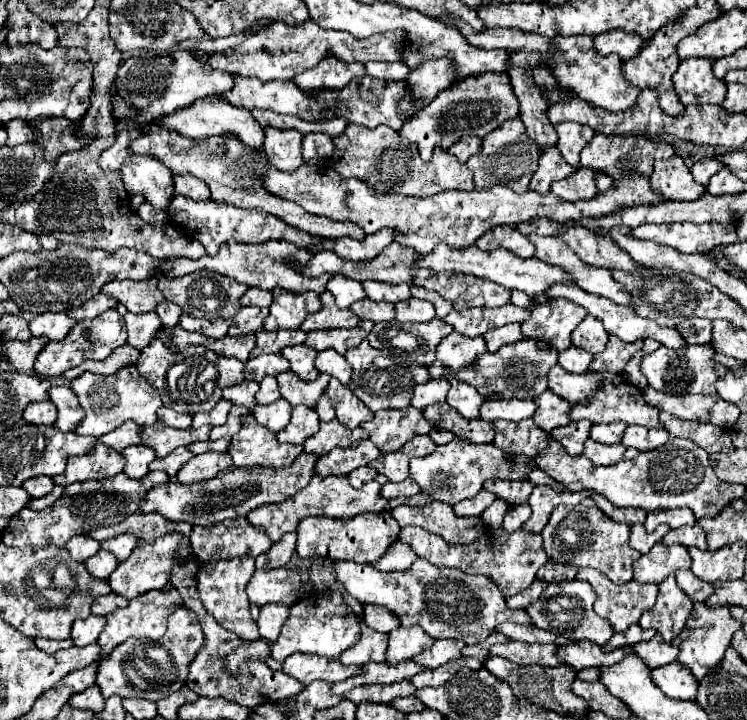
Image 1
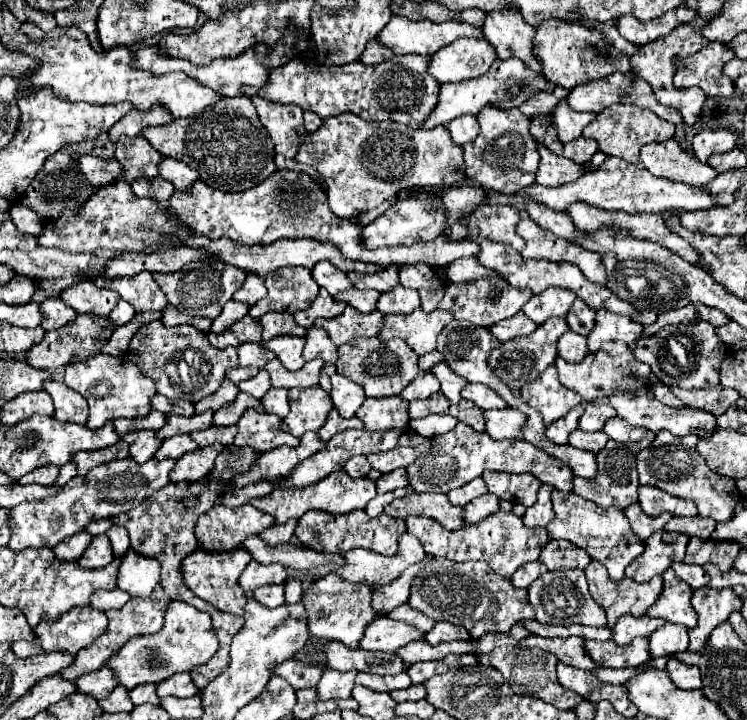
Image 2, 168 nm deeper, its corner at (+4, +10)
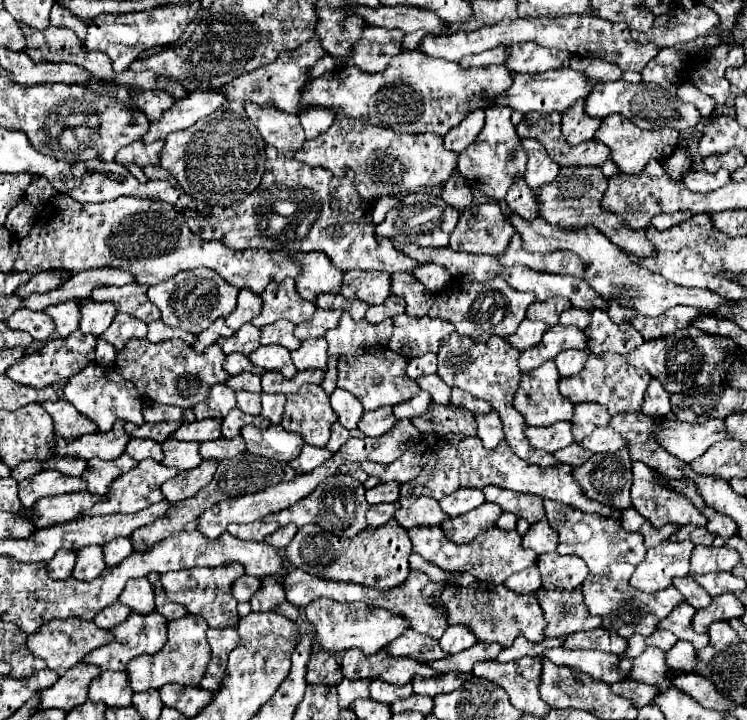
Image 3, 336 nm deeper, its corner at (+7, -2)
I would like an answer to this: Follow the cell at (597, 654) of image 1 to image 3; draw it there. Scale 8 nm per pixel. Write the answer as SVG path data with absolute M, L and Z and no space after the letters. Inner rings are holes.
M647 648L637 660L621 656L621 670L629 672L629 676L637 682L657 686L659 692L665 692L673 686L673 678L683 674L683 670L669 668L665 662L665 652L659 648Z

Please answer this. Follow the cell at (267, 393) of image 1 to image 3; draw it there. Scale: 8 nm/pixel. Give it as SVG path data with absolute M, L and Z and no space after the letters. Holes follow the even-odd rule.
M237 392L237 408L245 414L257 416L261 412L261 394L253 392Z

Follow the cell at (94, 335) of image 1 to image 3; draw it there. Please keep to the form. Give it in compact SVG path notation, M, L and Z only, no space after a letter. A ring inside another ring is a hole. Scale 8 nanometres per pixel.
M77 330L67 338L49 340L41 350L25 356L25 360L13 364L9 368L9 372L5 372L5 374L13 382L25 384L25 386L31 386L31 388L53 386L53 384L57 384L61 380L69 380L71 376L81 372L81 368L85 368L89 364L95 364L95 344L97 344L95 336L89 336L89 334L83 334L81 330Z

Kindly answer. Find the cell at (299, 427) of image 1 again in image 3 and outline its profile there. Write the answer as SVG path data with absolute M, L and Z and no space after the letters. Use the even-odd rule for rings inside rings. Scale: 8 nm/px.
M305 384L301 392L289 394L281 426L301 434L311 446L325 446L337 414L329 404L329 396L317 384Z

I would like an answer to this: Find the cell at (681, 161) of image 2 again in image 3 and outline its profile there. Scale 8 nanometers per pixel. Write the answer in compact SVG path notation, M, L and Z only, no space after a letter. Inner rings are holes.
M701 170L701 172L685 174L683 182L693 192L711 192L711 190L717 190L717 188L729 184L731 182L731 174L727 170L717 170L715 174L709 174L709 172Z

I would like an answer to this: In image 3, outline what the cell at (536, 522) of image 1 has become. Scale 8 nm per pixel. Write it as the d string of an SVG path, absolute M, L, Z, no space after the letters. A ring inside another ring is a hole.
M547 520L531 524L527 534L523 536L523 548L531 548L537 554L555 552L557 550L557 532L547 524Z

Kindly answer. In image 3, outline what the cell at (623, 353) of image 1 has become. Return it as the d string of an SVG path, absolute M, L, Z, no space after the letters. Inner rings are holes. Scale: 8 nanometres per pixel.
M599 308L591 312L591 324L585 328L585 334L589 336L589 350L593 354L627 354L643 344L641 334L631 324L615 324L609 314Z

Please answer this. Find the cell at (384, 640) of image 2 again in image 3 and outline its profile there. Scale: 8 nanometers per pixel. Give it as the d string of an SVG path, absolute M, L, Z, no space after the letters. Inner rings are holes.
M415 630L405 632L405 636L399 636L397 640L393 640L393 644L385 646L385 650L393 652L393 656L413 656L421 662L433 662L449 656L445 650L441 650L437 640L423 636Z

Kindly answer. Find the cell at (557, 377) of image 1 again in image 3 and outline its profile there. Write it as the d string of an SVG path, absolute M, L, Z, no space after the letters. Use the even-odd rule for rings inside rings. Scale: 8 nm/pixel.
M603 352L603 354L589 354L587 364L579 374L571 378L561 378L559 392L573 404L579 404L579 402L603 404L609 410L609 414L615 416L617 412L629 412L629 410L641 408L641 400L645 396L645 388L649 386L649 380L651 376L649 372L645 372L645 368L629 366L625 356L621 354Z

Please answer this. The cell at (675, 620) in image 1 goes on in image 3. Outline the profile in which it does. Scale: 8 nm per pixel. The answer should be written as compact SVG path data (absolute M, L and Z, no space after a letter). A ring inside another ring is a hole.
M685 602L685 604L681 604L681 608L675 608L665 620L661 620L659 628L661 630L671 630L679 640L687 640L695 646L695 650L701 650L701 648L705 648L705 644L709 644L709 636L707 634L697 634L691 628L691 620L693 620L695 612L697 610Z

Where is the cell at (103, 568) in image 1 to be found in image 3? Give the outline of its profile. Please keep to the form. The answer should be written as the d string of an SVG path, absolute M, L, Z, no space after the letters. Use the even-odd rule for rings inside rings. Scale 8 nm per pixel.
M89 546L81 548L77 552L77 562L73 568L73 578L77 580L93 580L105 570L105 560L103 560L103 550L99 546Z

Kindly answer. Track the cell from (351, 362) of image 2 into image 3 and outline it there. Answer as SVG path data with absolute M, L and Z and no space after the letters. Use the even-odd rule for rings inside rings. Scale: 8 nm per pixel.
M391 350L361 354L361 356L341 356L337 386L341 386L343 390L349 390L353 396L357 396L365 410L375 410L385 404L395 406L395 404L411 400L421 390L415 380L405 376L405 368L407 368L405 358Z

